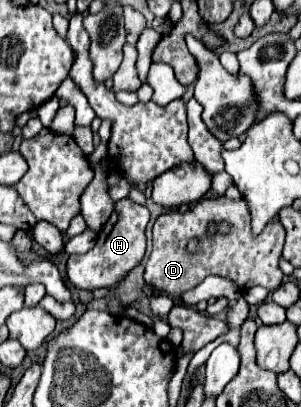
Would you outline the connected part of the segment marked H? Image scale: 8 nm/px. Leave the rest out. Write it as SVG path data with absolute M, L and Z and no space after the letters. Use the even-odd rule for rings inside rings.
M122 198L114 202L114 212L108 224L98 232L96 246L86 254L70 254L68 258L68 280L80 290L96 290L96 288L112 288L118 286L128 272L140 264L146 250L146 224L150 220L150 212L146 206L132 202L130 198Z

